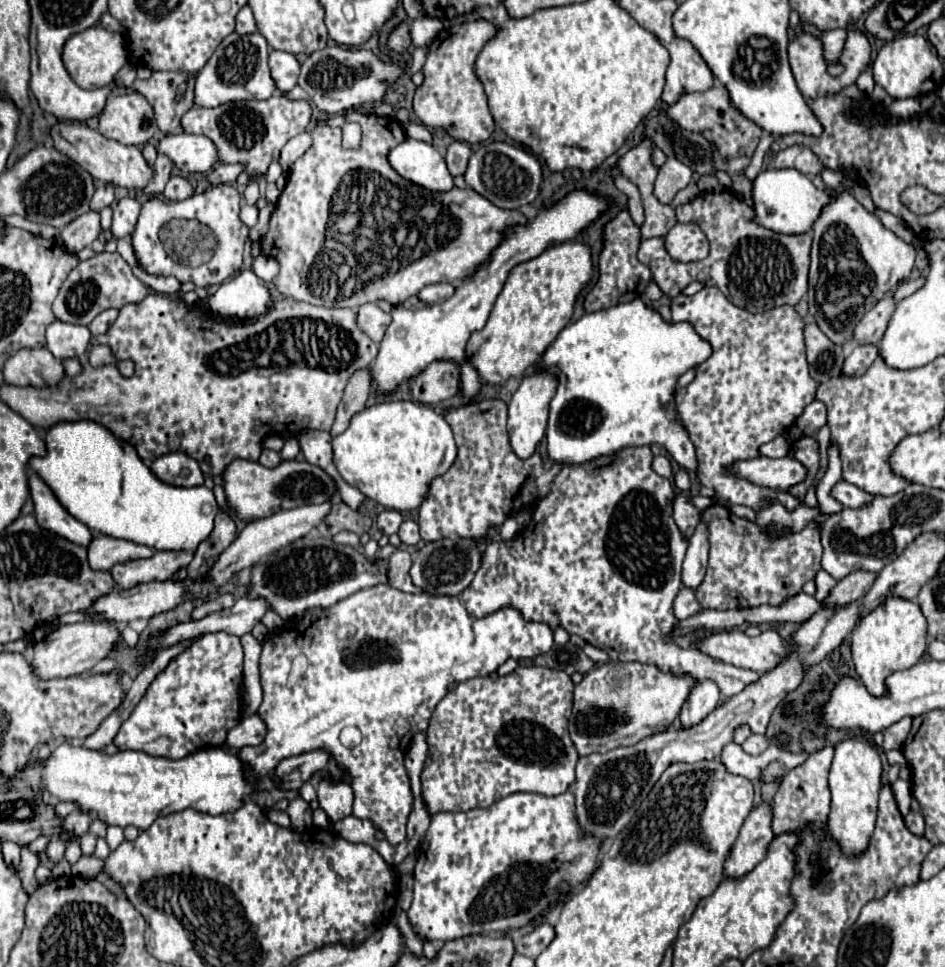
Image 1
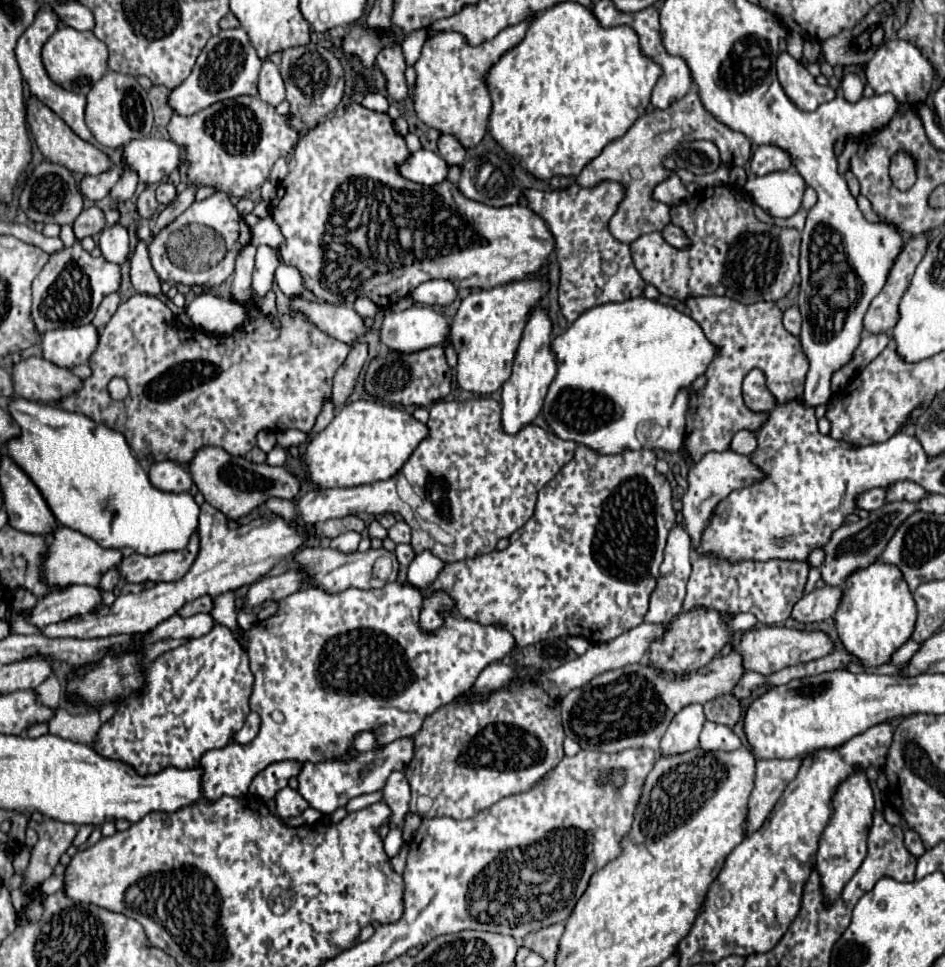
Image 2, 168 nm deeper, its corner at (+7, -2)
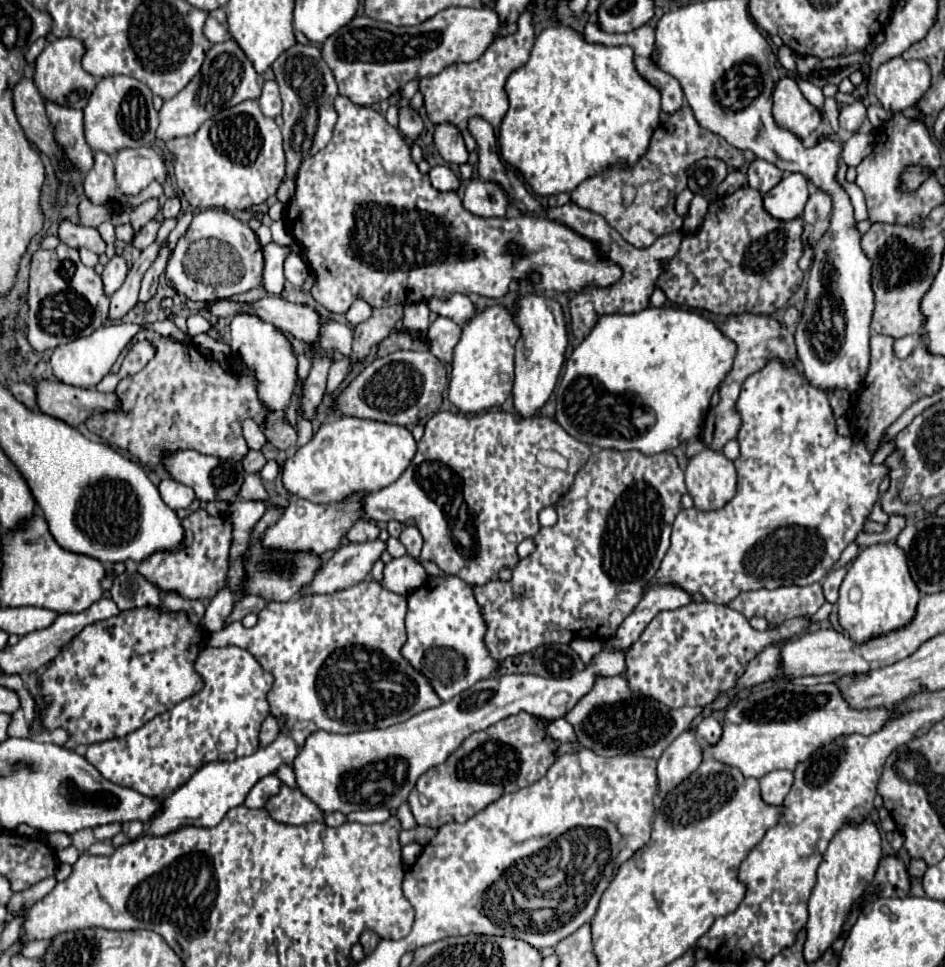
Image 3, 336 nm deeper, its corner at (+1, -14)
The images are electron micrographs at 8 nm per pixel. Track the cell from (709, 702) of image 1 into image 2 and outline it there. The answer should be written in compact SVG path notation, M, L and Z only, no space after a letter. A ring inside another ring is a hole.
M690 704L682 708L670 722L660 750L662 754L680 754L698 746L698 736L702 732L706 718L702 704Z

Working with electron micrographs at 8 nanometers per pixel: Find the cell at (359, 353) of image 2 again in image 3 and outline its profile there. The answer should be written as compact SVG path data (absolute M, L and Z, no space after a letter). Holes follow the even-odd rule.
M402 306L372 308L372 316L356 324L354 328L354 344L352 344L354 360L362 362L368 356L370 348L374 348L394 330L400 318L402 318Z

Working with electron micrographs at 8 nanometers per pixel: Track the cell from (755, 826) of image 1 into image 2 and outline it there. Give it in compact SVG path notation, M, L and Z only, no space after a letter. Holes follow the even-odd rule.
M802 758L792 760L758 760L756 782L748 800L748 818L744 824L746 834L760 830L776 806L782 790L796 778Z

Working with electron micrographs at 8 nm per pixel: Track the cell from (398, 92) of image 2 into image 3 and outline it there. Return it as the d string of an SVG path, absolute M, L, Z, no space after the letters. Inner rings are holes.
M410 106L400 110L400 118L398 118L398 130L404 136L406 144L412 146L414 140L420 136L422 132L422 118L418 116L418 112L414 112Z

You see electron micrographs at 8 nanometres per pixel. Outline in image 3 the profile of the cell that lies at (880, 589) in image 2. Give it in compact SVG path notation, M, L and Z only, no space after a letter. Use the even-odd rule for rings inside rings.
M896 542L874 544L874 546L862 548L860 554L848 566L848 572L840 586L838 620L844 632L854 642L860 644L864 640L870 640L870 638L888 634L890 630L898 630L906 626L914 618L918 600L920 600L920 592L916 582L910 576L904 550L900 550ZM852 588L860 590L858 600L852 600L850 596Z

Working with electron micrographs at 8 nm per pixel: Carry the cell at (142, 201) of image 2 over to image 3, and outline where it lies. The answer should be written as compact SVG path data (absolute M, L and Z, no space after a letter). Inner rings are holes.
M156 220L148 222L146 226L142 226L140 232L134 236L132 246L138 248L138 250L144 250L146 246L150 246L150 244L156 240L156 232L158 232L158 228L160 228L160 222L156 222Z

